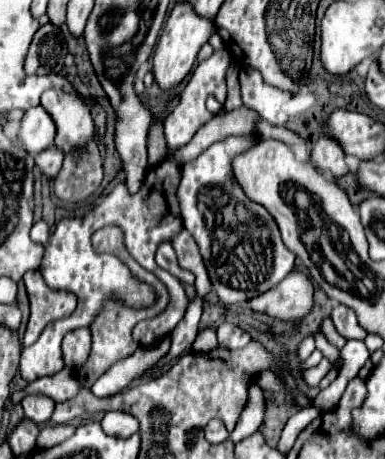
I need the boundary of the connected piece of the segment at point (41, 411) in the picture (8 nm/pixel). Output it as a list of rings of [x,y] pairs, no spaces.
[[[29,395],[29,397],[25,397],[23,403],[21,403],[25,417],[27,417],[29,421],[37,423],[37,425],[49,421],[51,411],[53,411],[53,405],[55,405],[55,401],[49,399],[49,397],[45,397],[45,395]]]

